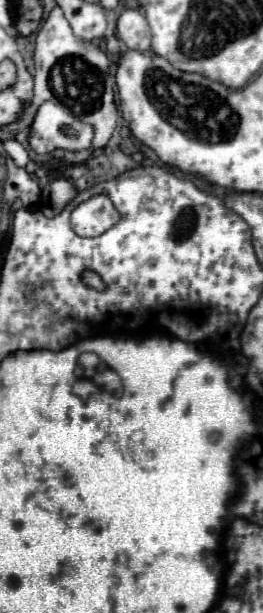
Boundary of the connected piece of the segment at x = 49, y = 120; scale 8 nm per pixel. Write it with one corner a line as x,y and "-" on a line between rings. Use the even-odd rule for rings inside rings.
44,103
38,109
30,135
30,145
36,153
50,153
54,149
80,151
90,147
90,141
92,141
92,127
76,121
60,105
-
62,127
74,127
76,135
66,135

